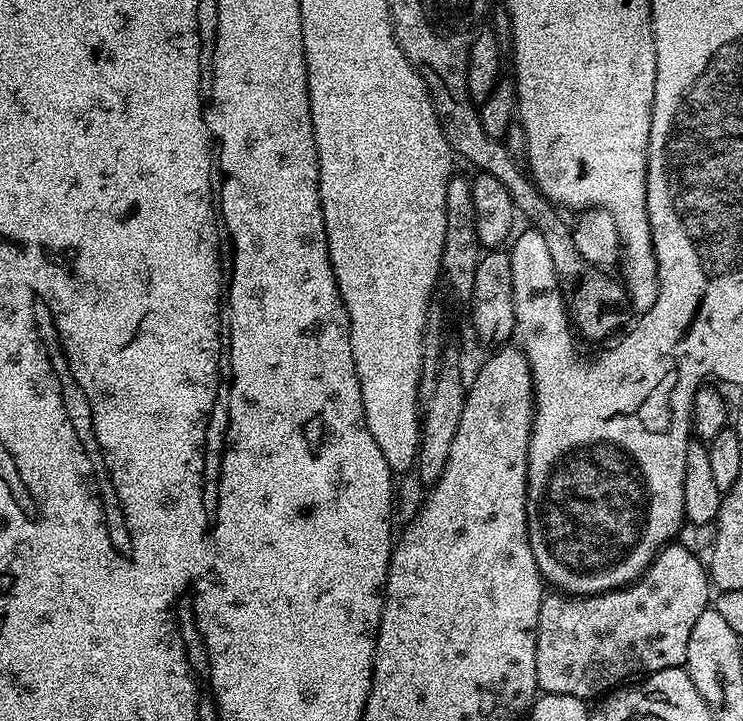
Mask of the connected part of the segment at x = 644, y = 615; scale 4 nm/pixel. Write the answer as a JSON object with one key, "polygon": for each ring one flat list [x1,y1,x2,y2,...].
{"polygon":[[670,542,666,547,655,558,652,560,652,565,641,574,640,579,631,583,624,585,623,588,616,588,613,592,602,592,597,596,570,596,567,594,561,594,555,590,549,591,545,595,544,600,540,603,540,609,538,610,538,630,536,631,536,687,541,693,544,694,566,694,567,696,573,696,579,700,588,702,591,701,591,696,596,696,595,698,603,697,605,694,621,687,625,682,631,681,633,678,643,677,645,674,651,674,657,672,658,670,666,670,667,668,679,668,684,666,687,662,687,642,690,639,690,632,694,627,694,622,697,621,698,616,710,608,710,596,708,600,708,588,710,589,710,577,708,575,708,569,706,567,705,561,701,559,699,555,691,553,690,550,686,550,679,542]]}

